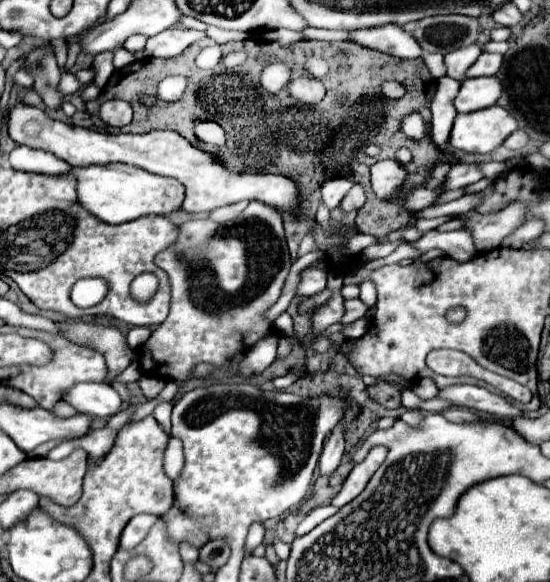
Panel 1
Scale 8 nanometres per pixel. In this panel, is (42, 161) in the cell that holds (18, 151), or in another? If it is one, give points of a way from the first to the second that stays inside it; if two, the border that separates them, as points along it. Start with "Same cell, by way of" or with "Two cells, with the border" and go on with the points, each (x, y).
Same cell, by way of (30, 160)

